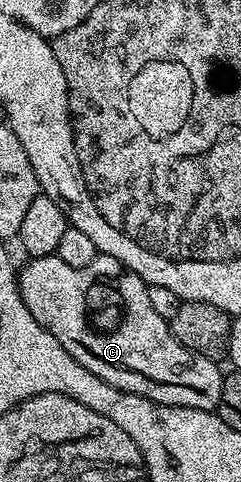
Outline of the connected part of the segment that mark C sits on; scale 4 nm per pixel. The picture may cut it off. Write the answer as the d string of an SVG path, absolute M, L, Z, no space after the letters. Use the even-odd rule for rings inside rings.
M49 254L48 256L40 256L39 258L30 258L27 266L17 271L18 275L18 291L24 300L24 304L28 308L28 312L32 312L32 316L45 330L52 332L52 336L56 336L56 340L64 348L64 352L68 352L68 356L72 356L81 366L88 368L88 372L92 372L102 382L112 384L117 390L123 390L129 394L139 394L153 402L159 402L165 406L183 406L184 408L196 408L197 410L213 410L217 411L220 404L220 388L224 377L224 370L221 370L219 363L212 358L205 358L196 352L192 352L188 348L184 348L184 344L180 344L176 340L176 336L172 336L170 324L156 312L152 312L152 304L148 304L148 284L136 272L132 272L124 264L120 264L120 260L116 260L107 254L99 254L96 260L92 260L92 264L88 264L85 268L68 268L68 264L64 264L64 260L60 260L57 254Z

